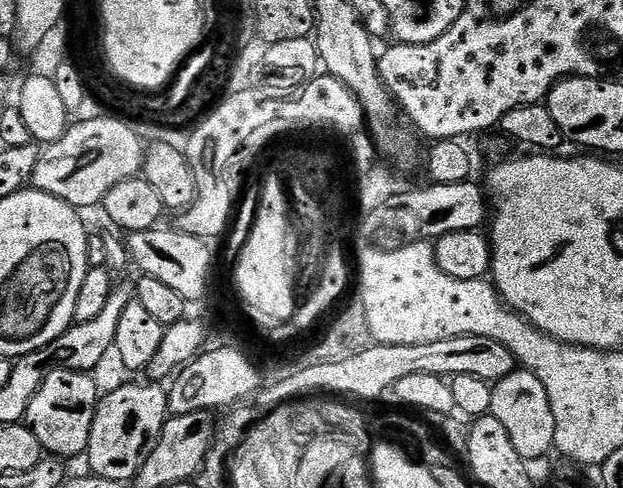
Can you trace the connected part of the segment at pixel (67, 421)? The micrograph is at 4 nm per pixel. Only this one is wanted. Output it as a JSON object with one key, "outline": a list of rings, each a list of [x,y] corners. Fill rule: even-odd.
{"outline":[[[53,369],[37,395],[33,395],[33,403],[29,403],[25,424],[33,431],[33,435],[37,435],[50,456],[68,459],[67,457],[82,458],[86,454],[93,431],[95,410],[99,408],[101,400],[99,385],[93,378],[91,373]]]}

